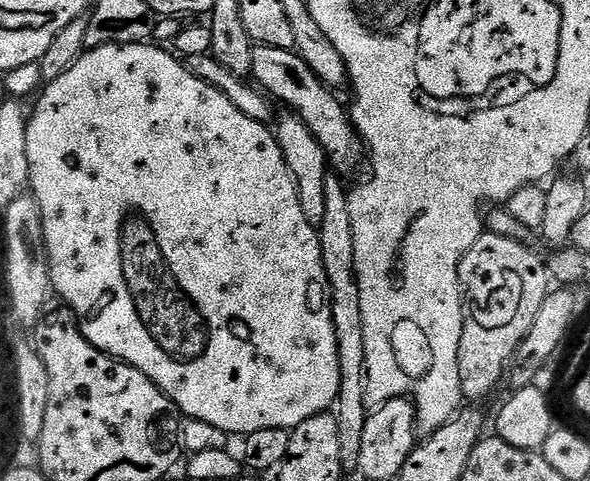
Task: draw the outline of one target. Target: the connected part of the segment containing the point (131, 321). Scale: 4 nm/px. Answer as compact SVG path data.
M133 42L133 43L132 43L132 44L104 44L104 45L103 45L103 46L101 46L101 47L100 47L100 48L96 48L96 49L95 49L95 50L86 50L86 51L85 51L85 52L84 52L84 53L83 53L83 54L81 54L81 55L80 55L80 57L79 57L79 58L78 58L78 59L77 59L77 60L76 60L76 64L72 64L72 68L68 68L68 72L64 72L64 76L56 76L56 80L52 80L52 81L51 81L51 82L46 82L46 83L45 83L45 86L44 86L44 89L43 89L43 90L42 90L42 91L41 91L41 93L39 93L39 94L38 94L38 95L37 95L37 98L36 98L36 101L35 101L35 102L34 102L34 103L33 103L33 105L34 105L34 104L35 104L35 106L34 106L34 110L33 110L33 106L32 106L32 109L31 109L31 110L30 110L30 111L29 111L29 114L28 114L28 121L27 121L27 123L26 123L26 139L27 139L27 140L28 140L28 168L29 168L29 169L30 169L30 185L29 185L29 187L28 187L28 190L29 190L29 193L30 193L30 194L31 194L31 195L32 195L32 196L33 196L33 197L34 197L34 198L35 198L35 200L37 200L37 201L38 201L38 203L39 203L39 204L40 204L40 216L41 216L41 217L42 217L42 223L43 223L43 224L44 224L44 240L45 240L45 241L46 241L46 255L47 255L47 256L49 256L49 257L50 257L50 285L51 285L51 287L52 287L52 290L53 290L53 293L54 293L54 294L55 294L55 295L57 295L57 294L59 294L59 296L60 296L60 297L62 297L62 298L63 298L63 300L64 300L64 301L66 301L66 302L67 302L67 303L66 303L66 302L63 302L63 303L65 303L65 305L66 305L66 306L67 306L67 307L68 307L68 309L69 309L69 311L70 311L70 313L71 313L71 314L73 314L73 315L74 315L74 317L75 317L75 319L76 319L76 321L77 321L77 323L78 323L78 325L79 325L79 326L81 326L81 327L82 327L82 335L83 335L83 336L85 336L85 337L86 337L86 339L87 339L87 340L88 340L88 341L90 341L90 342L91 342L91 344L92 344L92 345L93 345L93 346L94 346L94 347L96 347L96 349L98 349L98 350L99 350L99 351L100 351L100 352L104 352L104 353L105 353L105 354L111 354L111 355L112 355L112 356L113 356L113 357L114 357L114 358L116 358L116 359L118 359L118 361L119 361L119 362L127 362L127 363L128 363L128 364L129 364L129 366L131 366L131 367L132 367L132 368L136 368L136 369L137 369L137 370L139 370L139 371L140 371L140 372L144 372L144 376L148 376L148 380L152 380L152 381L153 381L153 382L155 382L155 384L157 384L157 386L158 386L158 387L159 387L159 388L160 388L160 389L161 389L161 390L162 390L162 391L164 391L164 392L165 392L165 393L166 393L166 394L167 394L167 395L168 395L168 396L169 396L169 397L170 397L170 399L171 399L171 400L172 400L172 401L173 401L173 402L174 402L174 405L175 405L175 406L177 406L177 407L178 407L178 409L179 409L179 411L181 411L181 413L182 413L182 414L183 414L183 415L185 415L185 417L186 417L186 418L195 418L195 419L196 419L196 420L204 420L204 424L212 424L212 428L220 428L220 429L221 429L221 430L222 430L222 431L224 431L224 433L225 433L225 434L227 434L227 435L228 435L228 436L234 436L234 434L239 434L239 436L245 436L245 435L247 435L247 434L251 434L251 433L252 433L252 432L261 432L261 431L262 431L262 430L263 430L263 429L264 429L264 428L284 428L284 429L285 429L285 430L289 430L289 431L291 431L291 430L293 430L293 429L294 429L294 427L295 427L295 426L299 426L299 425L300 425L300 424L304 424L304 420L308 420L308 419L309 419L309 418L311 418L311 417L312 417L312 416L316 416L316 415L317 415L317 414L325 414L325 413L327 413L327 411L329 411L329 410L330 410L330 409L331 409L331 407L333 407L333 406L334 406L334 405L335 405L335 403L337 403L337 401L338 401L338 393L339 393L339 392L340 392L340 356L339 356L339 355L338 355L338 341L337 341L337 340L336 340L336 328L335 328L335 327L334 327L334 325L333 325L333 324L332 324L332 308L331 308L331 307L330 307L330 285L329 285L329 284L328 284L328 276L327 276L327 275L326 275L326 273L325 273L325 272L324 272L324 260L323 260L323 259L322 259L322 257L321 257L321 256L320 256L320 240L319 240L319 239L318 239L318 232L317 232L317 229L316 229L316 227L314 227L314 226L313 226L313 225L312 225L312 224L308 224L308 219L306 219L306 218L305 218L305 216L304 216L304 208L300 208L300 196L299 196L299 195L298 195L298 193L297 193L297 192L296 192L296 184L295 184L295 183L294 183L294 177L293 177L293 176L292 176L292 172L291 172L291 171L290 171L290 169L289 169L289 168L288 168L288 164L287 164L287 163L286 163L286 161L285 161L285 160L284 160L284 152L280 152L280 144L279 144L279 143L278 143L278 139L277 139L277 137L276 137L276 134L275 134L275 131L274 131L274 130L273 130L273 129L271 129L271 127L270 127L270 126L269 126L269 125L267 125L267 123L264 123L264 122L258 122L258 121L257 121L257 120L256 120L256 119L255 119L255 118L249 118L249 117L248 117L248 116L244 116L244 112L240 112L240 108L236 108L236 104L232 104L232 100L228 100L228 96L224 96L224 92L220 92L220 91L219 91L219 90L218 90L218 89L217 89L217 88L216 88L216 87L214 87L214 86L213 86L213 85L212 85L212 84L208 84L208 83L207 83L207 82L205 82L205 81L204 81L204 80L200 80L200 79L199 79L199 78L197 78L197 76L195 76L195 75L194 75L194 74L193 74L193 73L192 73L192 71L190 71L190 67L189 67L189 65L187 65L187 63L186 63L186 62L185 62L185 61L183 61L183 59L182 59L182 58L181 58L181 57L178 57L178 56L175 56L175 55L174 55L174 54L173 54L173 53L171 53L171 51L170 51L170 50L169 50L169 49L167 49L167 50L168 50L168 51L166 51L166 50L161 50L161 48L160 48L160 47L158 47L158 46L154 46L154 45L155 45L155 44L147 44L147 43L145 43L145 42Z

